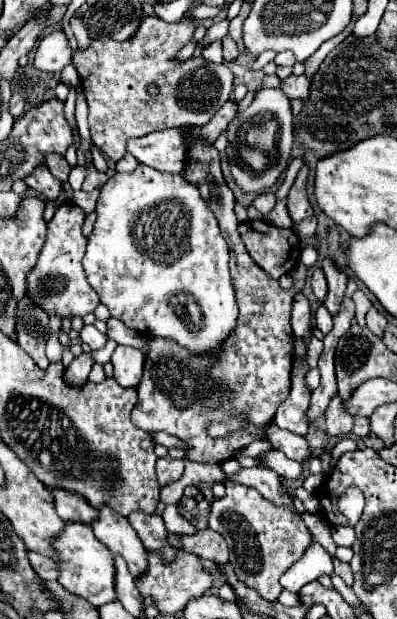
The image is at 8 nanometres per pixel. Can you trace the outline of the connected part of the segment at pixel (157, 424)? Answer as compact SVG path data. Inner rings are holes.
M191 140L191 166L187 166L183 176L187 176L187 180L191 180L191 182L197 182L199 192L203 194L209 208L215 212L215 216L219 220L219 228L221 228L223 236L229 238L231 252L233 252L229 268L231 268L231 280L233 280L233 288L235 288L235 300L237 300L237 306L239 306L239 316L237 316L237 324L235 324L233 334L223 342L223 346L219 350L205 352L205 354L193 354L187 348L179 346L171 338L147 338L149 352L145 356L143 380L137 386L139 402L133 408L131 420L137 428L141 428L145 432L163 430L163 432L183 440L185 448L187 448L185 450L187 460L201 462L201 464L221 464L221 462L233 458L237 450L249 446L253 440L261 440L265 436L267 424L275 416L277 406L289 396L289 390L291 390L291 364L293 364L293 340L295 340L289 318L291 318L293 298L305 286L307 266L299 262L297 268L291 270L293 288L283 290L277 280L273 280L267 272L263 272L263 268L259 268L253 262L253 258L245 250L245 246L239 238L239 232L237 232L239 222L237 222L237 216L233 212L235 198L233 198L233 192L229 190L229 186L223 180L219 152L215 150L215 146L199 146L199 142ZM227 418L239 418L247 424L241 430L231 432L231 434L221 436L221 438L209 436L207 426L211 422L223 422Z

